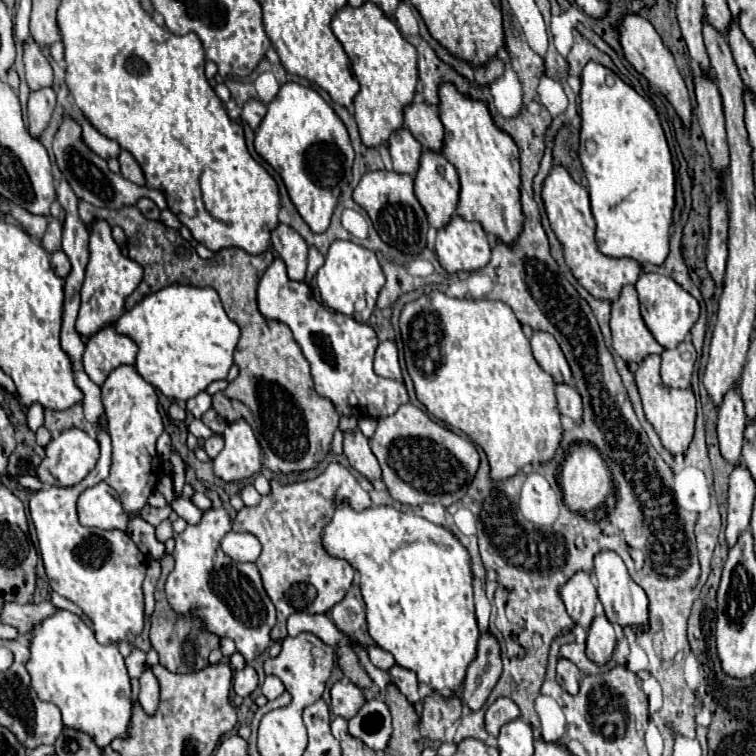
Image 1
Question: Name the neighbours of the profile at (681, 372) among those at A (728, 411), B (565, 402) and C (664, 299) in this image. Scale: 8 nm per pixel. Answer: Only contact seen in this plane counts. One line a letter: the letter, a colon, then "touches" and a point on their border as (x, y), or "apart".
A: apart
B: apart
C: touches (677, 345)

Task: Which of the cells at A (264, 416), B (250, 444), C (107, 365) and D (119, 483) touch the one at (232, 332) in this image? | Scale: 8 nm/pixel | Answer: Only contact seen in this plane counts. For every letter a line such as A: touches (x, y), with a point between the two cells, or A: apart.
A: touches (219, 300)
B: apart
C: touches (129, 338)
D: touches (144, 378)

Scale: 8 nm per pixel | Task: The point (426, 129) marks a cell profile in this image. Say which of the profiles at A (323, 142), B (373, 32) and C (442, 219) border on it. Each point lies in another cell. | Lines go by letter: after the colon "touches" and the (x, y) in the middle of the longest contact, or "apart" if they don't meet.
A: apart
B: touches (403, 112)
C: touches (433, 151)

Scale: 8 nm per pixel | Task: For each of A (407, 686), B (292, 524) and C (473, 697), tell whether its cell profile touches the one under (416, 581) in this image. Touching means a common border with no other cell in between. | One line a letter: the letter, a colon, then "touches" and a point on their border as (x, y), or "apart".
A: touches (409, 670)
B: touches (329, 523)
C: touches (471, 662)

